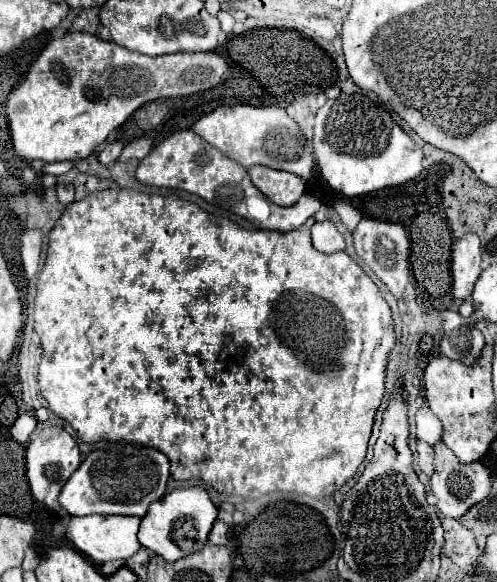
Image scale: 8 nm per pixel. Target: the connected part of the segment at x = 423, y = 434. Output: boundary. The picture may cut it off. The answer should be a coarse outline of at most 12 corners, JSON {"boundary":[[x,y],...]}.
{"boundary":[[428,407],[418,411],[416,437],[428,445],[442,439],[442,427]]}

